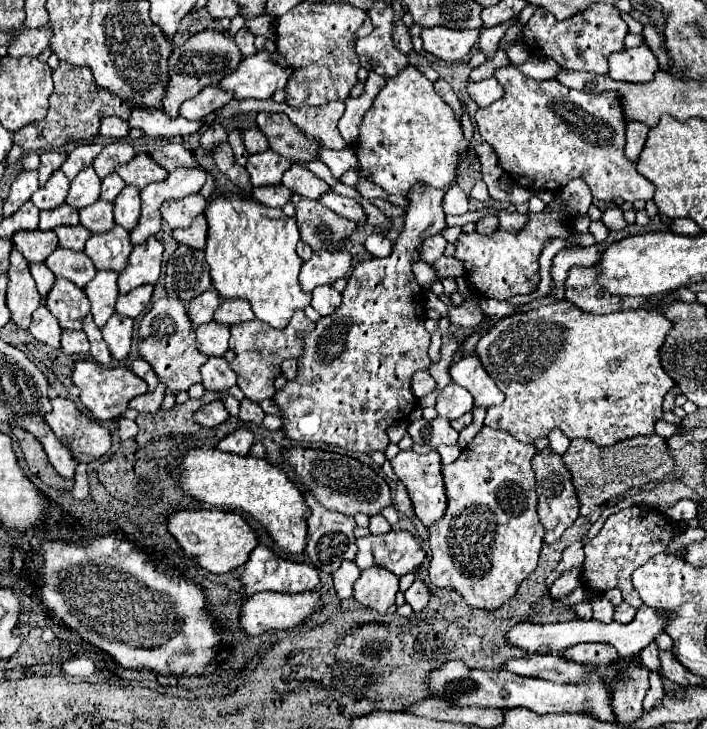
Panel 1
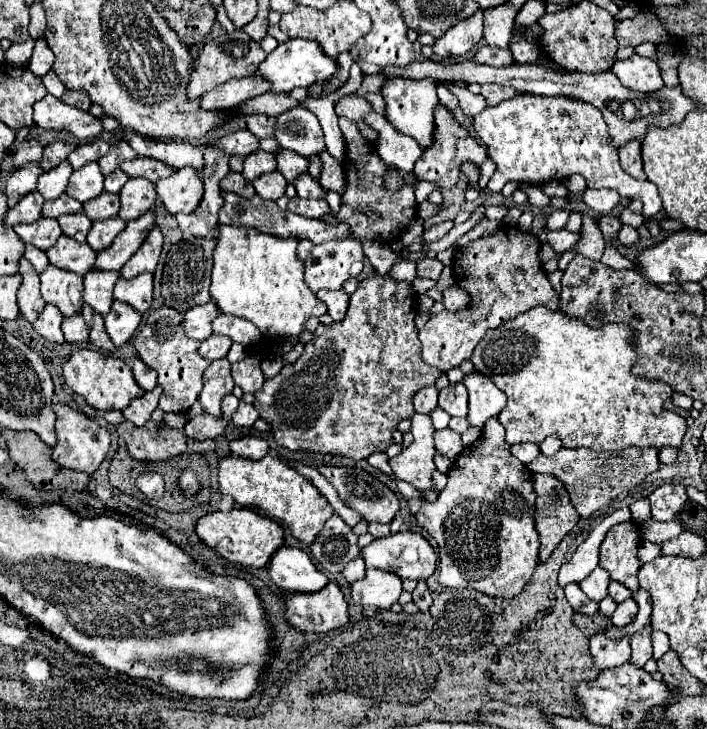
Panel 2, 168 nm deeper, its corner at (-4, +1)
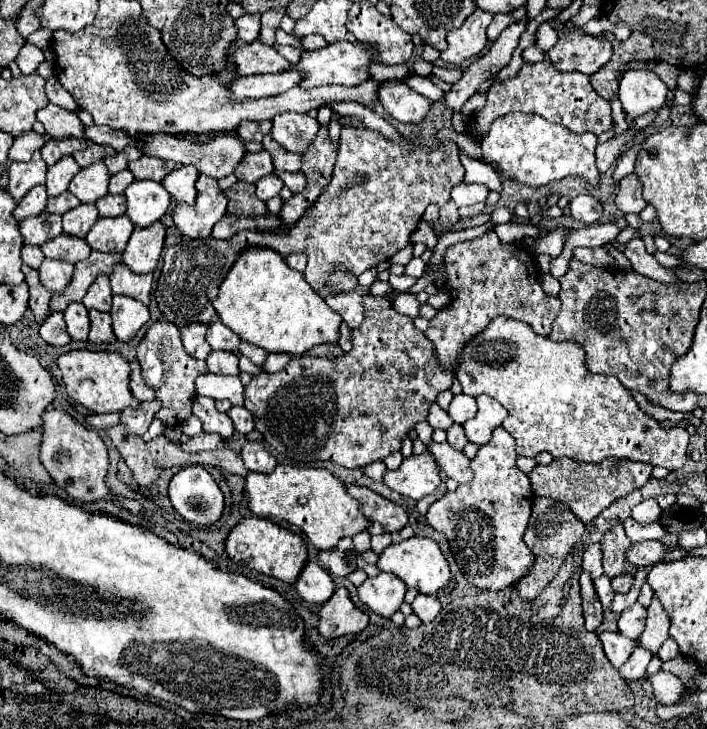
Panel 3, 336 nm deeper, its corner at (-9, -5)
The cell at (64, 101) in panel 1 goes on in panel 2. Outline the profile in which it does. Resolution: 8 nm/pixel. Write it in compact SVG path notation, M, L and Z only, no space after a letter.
M66 90L66 94L62 96L62 102L68 102L68 104L72 104L72 106L78 106L78 108L84 110L84 112L88 112L88 108L90 108L90 98L88 98L88 94L84 94L82 90L80 90L80 92L70 92L70 90Z

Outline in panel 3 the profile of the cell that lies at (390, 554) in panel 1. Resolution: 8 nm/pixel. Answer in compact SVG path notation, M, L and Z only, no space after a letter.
M413 536L409 540L401 540L397 544L387 546L377 560L377 568L381 572L395 574L397 578L401 578L407 584L407 588L415 588L421 594L435 594L449 580L449 566L447 566L447 560L445 560L441 548L437 546L435 540L421 538L421 536Z

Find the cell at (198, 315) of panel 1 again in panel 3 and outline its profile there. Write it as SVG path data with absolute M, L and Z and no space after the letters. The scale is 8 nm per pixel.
M187 324L181 328L181 338L183 338L185 350L199 360L205 360L207 354L211 352L211 348L205 340L207 328L209 328L209 324Z

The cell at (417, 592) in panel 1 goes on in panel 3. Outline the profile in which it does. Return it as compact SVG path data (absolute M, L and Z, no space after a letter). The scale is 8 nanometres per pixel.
M417 594L417 598L413 600L413 612L423 620L423 622L431 622L435 620L435 616L441 610L441 602L437 600L437 596L421 596Z

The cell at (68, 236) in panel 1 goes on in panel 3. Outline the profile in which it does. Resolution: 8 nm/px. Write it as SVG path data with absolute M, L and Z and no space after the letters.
M79 204L71 212L63 214L63 232L69 236L85 238L91 226L97 222L99 214L95 204Z

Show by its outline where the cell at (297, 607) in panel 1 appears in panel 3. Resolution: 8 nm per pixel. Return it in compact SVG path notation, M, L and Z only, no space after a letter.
M337 588L335 594L319 606L319 634L323 638L339 638L345 634L361 632L369 618L349 598L347 588Z

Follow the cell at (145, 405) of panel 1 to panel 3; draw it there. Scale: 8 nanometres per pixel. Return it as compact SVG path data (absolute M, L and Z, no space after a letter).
M151 400L151 402L141 402L137 410L133 408L125 408L121 412L121 424L133 434L133 436L143 436L149 428L149 424L153 422L157 410L161 408L159 400Z

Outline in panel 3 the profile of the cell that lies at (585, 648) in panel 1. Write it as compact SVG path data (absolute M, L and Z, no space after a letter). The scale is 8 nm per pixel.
M601 632L599 634L599 640L603 642L603 650L609 658L609 662L615 666L615 668L621 668L629 656L633 654L633 648L637 646L633 640L621 636L619 632L611 634L611 632Z

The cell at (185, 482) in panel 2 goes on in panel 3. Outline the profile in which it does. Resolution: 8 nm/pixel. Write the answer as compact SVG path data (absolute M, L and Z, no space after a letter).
M187 466L169 482L173 508L197 526L213 524L223 512L223 494L203 466Z

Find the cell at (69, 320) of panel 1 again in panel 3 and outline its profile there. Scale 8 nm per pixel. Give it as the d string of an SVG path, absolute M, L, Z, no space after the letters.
M43 260L43 264L39 266L39 276L43 286L51 292L51 294L61 294L65 292L71 276L73 276L73 264L69 262L61 262L61 260Z

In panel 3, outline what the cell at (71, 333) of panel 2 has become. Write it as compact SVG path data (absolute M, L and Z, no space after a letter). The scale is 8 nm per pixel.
M71 302L63 314L65 314L65 324L67 324L69 336L73 340L87 340L87 336L89 336L87 308L81 302Z

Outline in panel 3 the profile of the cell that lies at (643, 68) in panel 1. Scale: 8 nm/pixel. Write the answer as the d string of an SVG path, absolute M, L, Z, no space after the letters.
M629 70L619 82L619 100L627 116L641 116L667 102L669 88L651 70Z

